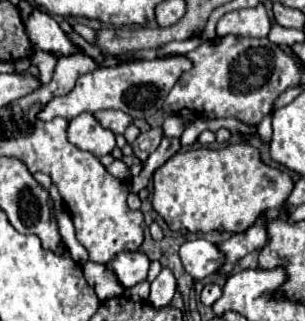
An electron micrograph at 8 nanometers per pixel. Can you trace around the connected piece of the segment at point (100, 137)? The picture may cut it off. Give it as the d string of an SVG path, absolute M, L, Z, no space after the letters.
M82 113L70 119L68 139L72 145L82 151L90 151L94 157L108 155L116 147L114 133L110 129L104 129L92 113Z

